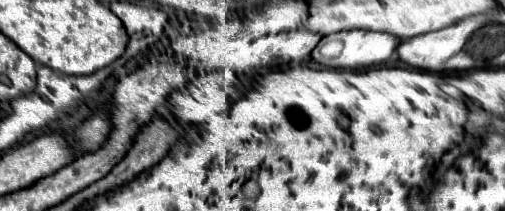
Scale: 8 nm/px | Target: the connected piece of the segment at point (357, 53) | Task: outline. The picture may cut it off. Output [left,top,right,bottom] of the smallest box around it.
[313,30,401,70]

